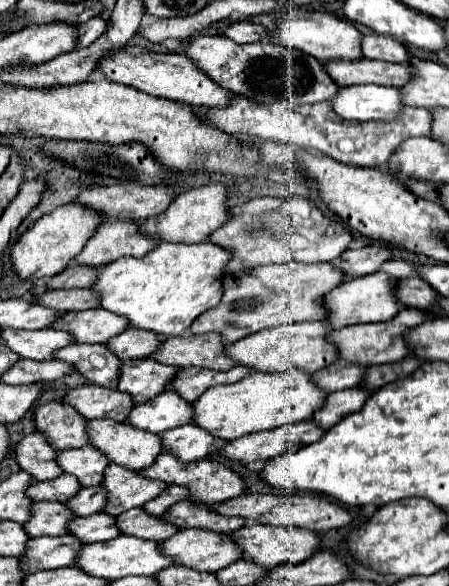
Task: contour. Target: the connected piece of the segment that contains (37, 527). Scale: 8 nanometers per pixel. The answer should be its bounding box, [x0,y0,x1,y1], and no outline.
[24,501,72,537]

